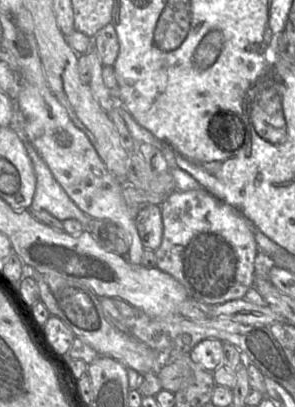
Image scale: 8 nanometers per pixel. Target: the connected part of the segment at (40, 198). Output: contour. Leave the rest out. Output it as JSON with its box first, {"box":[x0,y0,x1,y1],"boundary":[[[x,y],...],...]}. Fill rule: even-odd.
{"box":[24,142,91,228],"boundary":[[[24,142],[24,145],[36,176],[36,188],[30,208],[44,210],[61,221],[76,219],[86,228],[91,218],[70,199],[33,146],[28,142]]]}

